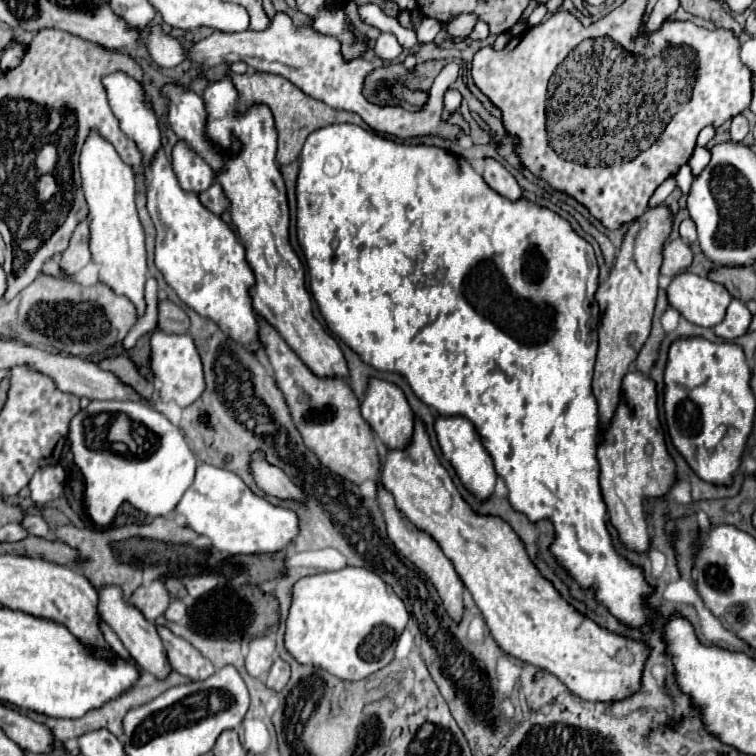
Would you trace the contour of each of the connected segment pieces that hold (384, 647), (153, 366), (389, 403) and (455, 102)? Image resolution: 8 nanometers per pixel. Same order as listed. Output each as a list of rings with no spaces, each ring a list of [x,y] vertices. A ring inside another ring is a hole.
[[[342,568],[306,576],[294,586],[294,600],[286,622],[286,650],[300,664],[314,664],[336,678],[358,682],[378,672],[394,660],[396,640],[408,624],[408,610],[390,584],[378,574],[362,568]],[[376,630],[376,648],[370,648],[370,660],[360,652],[366,638]]]
[[[156,328],[150,336],[150,370],[162,384],[158,388],[158,398],[162,402],[176,402],[180,408],[186,408],[204,392],[202,360],[192,336],[188,334],[164,334],[160,328]]]
[[[368,378],[368,388],[360,404],[360,410],[362,410],[362,418],[370,424],[370,428],[376,432],[376,436],[382,440],[386,448],[400,450],[408,446],[412,430],[414,430],[414,414],[408,406],[404,392],[396,384],[378,380],[378,378]]]
[[[448,90],[448,92],[444,94],[444,112],[446,112],[446,114],[458,112],[460,104],[462,104],[462,94],[460,94],[458,90]]]

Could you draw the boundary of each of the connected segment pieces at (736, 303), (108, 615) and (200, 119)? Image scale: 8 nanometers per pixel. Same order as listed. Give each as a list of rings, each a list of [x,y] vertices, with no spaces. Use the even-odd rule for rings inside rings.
[[[732,300],[726,310],[726,318],[718,326],[714,326],[714,334],[724,340],[734,340],[746,334],[750,320],[752,320],[752,314],[748,312],[746,304],[740,300]]]
[[[102,586],[98,588],[98,616],[118,634],[124,648],[136,658],[136,662],[146,670],[152,672],[156,678],[166,678],[170,672],[170,664],[166,658],[166,650],[162,646],[162,640],[156,632],[156,626],[148,622],[138,608],[134,608],[126,598],[120,586]]]
[[[178,82],[164,84],[162,94],[168,100],[168,126],[178,138],[186,140],[200,156],[204,156],[204,160],[218,172],[224,160],[206,138],[206,110],[202,98]]]

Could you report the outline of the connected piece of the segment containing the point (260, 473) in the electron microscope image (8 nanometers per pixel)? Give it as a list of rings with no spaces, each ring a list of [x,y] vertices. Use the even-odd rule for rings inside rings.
[[[256,452],[252,456],[252,474],[256,478],[256,484],[278,498],[296,498],[296,500],[304,500],[302,490],[290,482],[290,478],[276,466],[270,466],[264,456],[260,452]]]

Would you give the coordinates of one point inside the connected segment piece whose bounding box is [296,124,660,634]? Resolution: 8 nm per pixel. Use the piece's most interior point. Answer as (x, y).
(487, 306)

